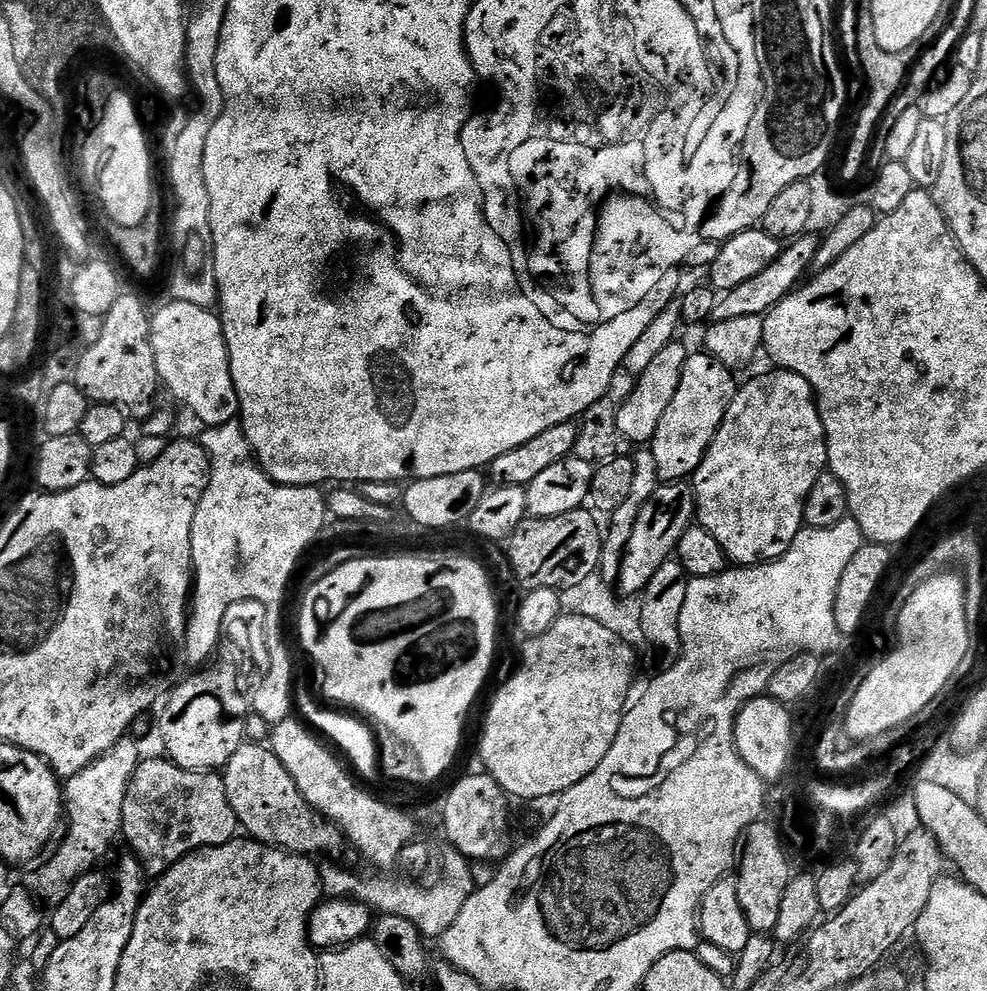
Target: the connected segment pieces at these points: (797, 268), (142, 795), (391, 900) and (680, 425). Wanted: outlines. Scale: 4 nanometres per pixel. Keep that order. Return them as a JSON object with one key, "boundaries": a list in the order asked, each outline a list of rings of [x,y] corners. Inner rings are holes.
{"boundaries":[[[[805,234],[796,237],[787,246],[781,247],[778,258],[774,258],[774,262],[770,262],[770,266],[766,266],[766,270],[762,270],[762,274],[750,278],[750,282],[742,282],[742,286],[738,286],[734,290],[723,293],[716,301],[712,320],[726,322],[730,318],[767,316],[771,308],[778,306],[778,302],[782,302],[791,292],[796,291],[801,281],[809,275],[814,256],[818,254],[822,241],[819,235],[817,237],[812,235]]],[[[167,758],[161,760],[141,759],[125,792],[125,806],[122,807],[122,836],[128,839],[131,851],[149,877],[159,878],[169,872],[183,856],[200,848],[213,848],[230,842],[238,832],[236,815],[226,798],[223,775],[216,772],[191,772],[179,768]]],[[[449,851],[448,861],[444,864],[444,876],[432,890],[422,888],[406,880],[382,878],[378,884],[367,883],[360,877],[340,868],[324,868],[321,873],[323,891],[332,898],[358,896],[361,903],[376,909],[379,913],[394,913],[409,918],[418,926],[421,935],[427,939],[437,939],[448,932],[450,926],[458,920],[466,902],[472,897],[474,885],[468,881],[473,865],[462,853]]],[[[699,351],[689,355],[678,391],[666,414],[662,414],[658,430],[654,430],[650,451],[654,454],[654,462],[658,462],[660,480],[664,482],[684,482],[695,477],[710,442],[714,442],[726,418],[726,410],[730,410],[730,402],[736,397],[738,380],[732,377],[735,376],[733,369],[718,362],[718,358],[708,355],[707,351]]]]}

